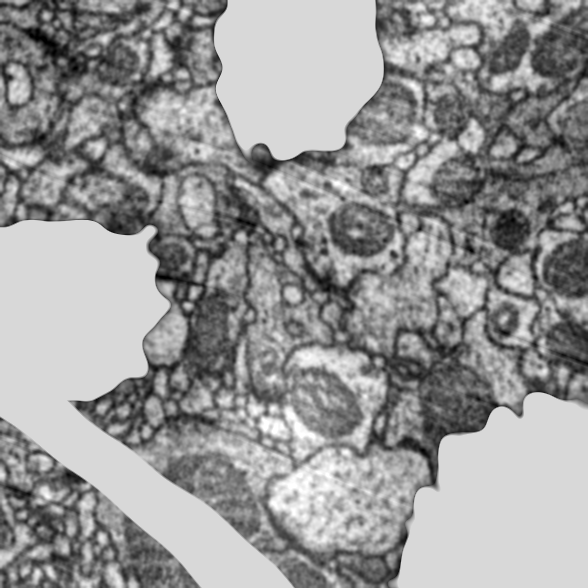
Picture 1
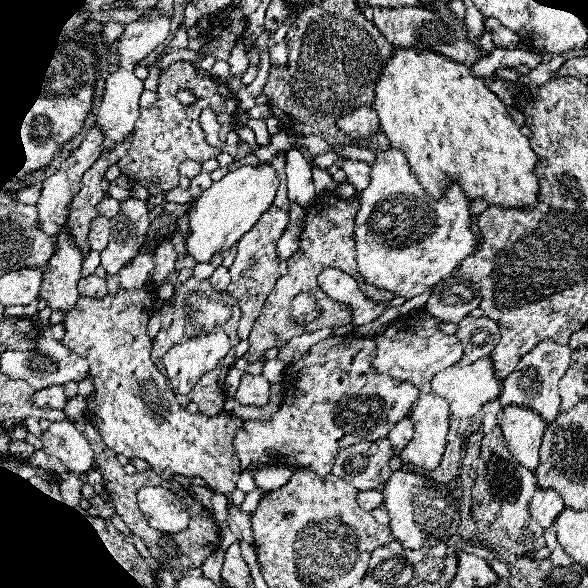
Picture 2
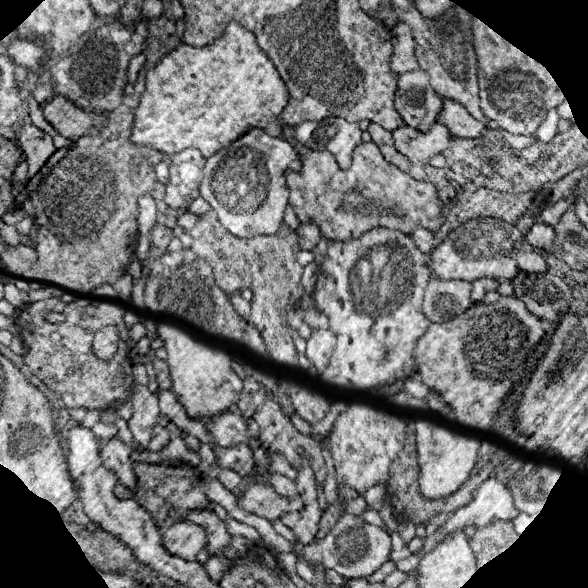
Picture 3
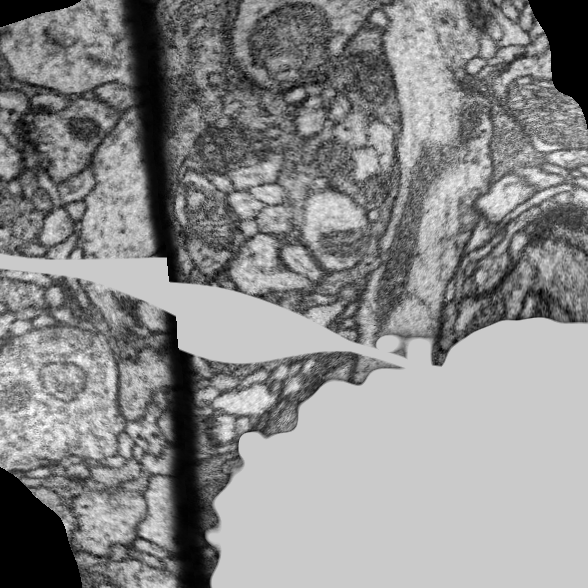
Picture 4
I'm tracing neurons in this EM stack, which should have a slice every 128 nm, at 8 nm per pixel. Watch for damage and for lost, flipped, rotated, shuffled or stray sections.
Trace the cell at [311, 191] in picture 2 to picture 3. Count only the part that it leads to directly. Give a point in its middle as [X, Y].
[160, 236]

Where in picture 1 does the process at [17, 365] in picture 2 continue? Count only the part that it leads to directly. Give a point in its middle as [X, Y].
[95, 149]

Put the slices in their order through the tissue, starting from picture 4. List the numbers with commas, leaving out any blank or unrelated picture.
4, 3, 1, 2

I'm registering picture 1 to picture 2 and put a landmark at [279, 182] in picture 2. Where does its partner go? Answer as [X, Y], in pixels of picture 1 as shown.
[201, 379]

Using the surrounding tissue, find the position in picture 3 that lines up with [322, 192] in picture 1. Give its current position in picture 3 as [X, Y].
[381, 343]

